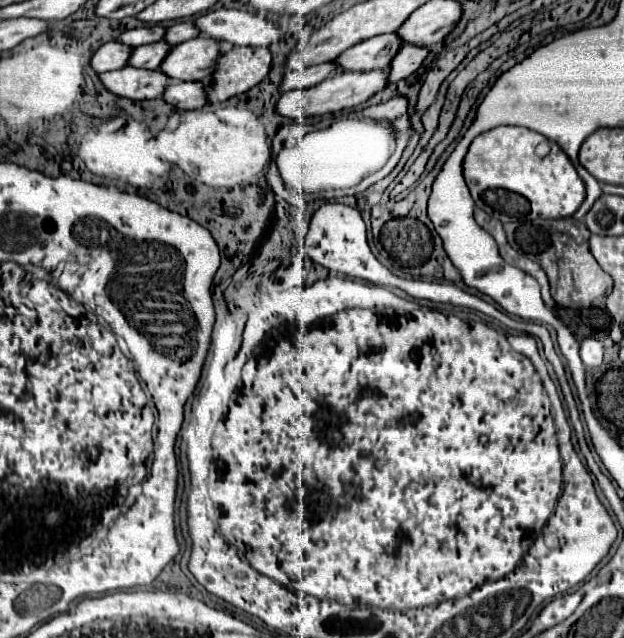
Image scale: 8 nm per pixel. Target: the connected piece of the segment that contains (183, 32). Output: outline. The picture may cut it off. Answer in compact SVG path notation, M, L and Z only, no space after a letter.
M183 21L183 23L177 23L177 25L173 25L173 27L167 29L165 41L171 43L171 45L179 45L179 43L183 43L187 39L197 37L197 35L199 35L197 33L197 27L191 21Z

